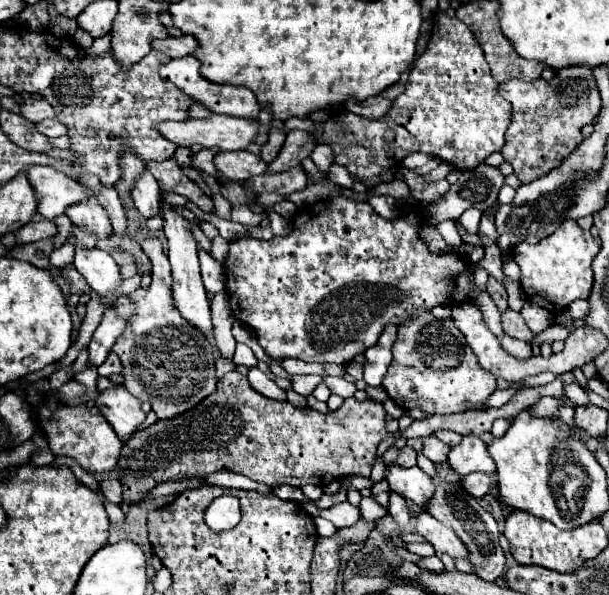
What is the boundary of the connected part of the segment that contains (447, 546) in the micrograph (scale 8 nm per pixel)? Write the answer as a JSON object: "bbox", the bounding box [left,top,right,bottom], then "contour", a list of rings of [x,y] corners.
{"bbox":[415,513,467,557],"contour":[[[429,513],[417,515],[415,533],[425,537],[435,547],[435,551],[449,553],[451,557],[467,557],[467,549],[463,547],[463,543],[459,543],[459,537],[453,535],[451,529],[443,527],[443,523],[439,523]]]}

